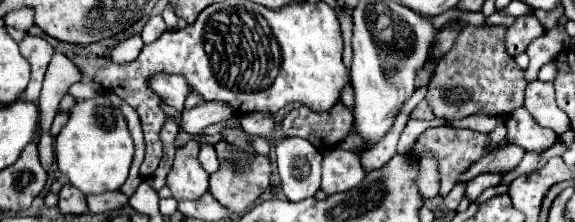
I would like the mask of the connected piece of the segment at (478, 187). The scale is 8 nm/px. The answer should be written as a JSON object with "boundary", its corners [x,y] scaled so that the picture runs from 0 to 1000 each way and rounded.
{"boundary":[[[835,784],[824,811],[817,811],[810,829],[810,892],[814,892],[814,910],[824,910],[845,847],[863,838],[870,820],[870,802],[873,802],[873,784]]]}

